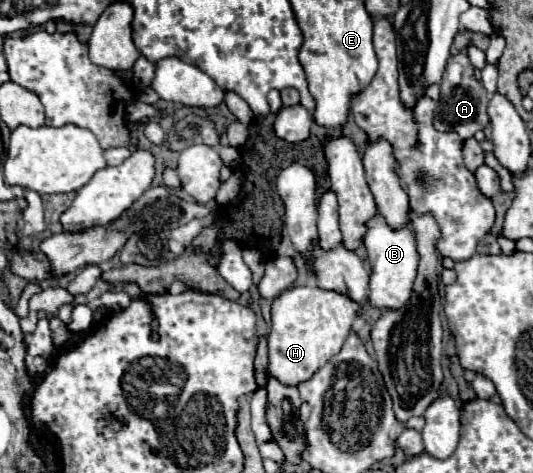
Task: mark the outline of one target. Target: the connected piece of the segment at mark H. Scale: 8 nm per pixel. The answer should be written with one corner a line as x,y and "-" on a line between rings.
302,286
302,288
290,288
282,292
274,304
272,304
272,330
268,336
268,370
272,376
276,376
284,384
300,384
308,380
318,368
322,368
332,356
336,356
344,344
344,340
350,336
352,324
360,314
360,304
352,298
346,298
346,294
338,294
338,290
322,290
318,286

